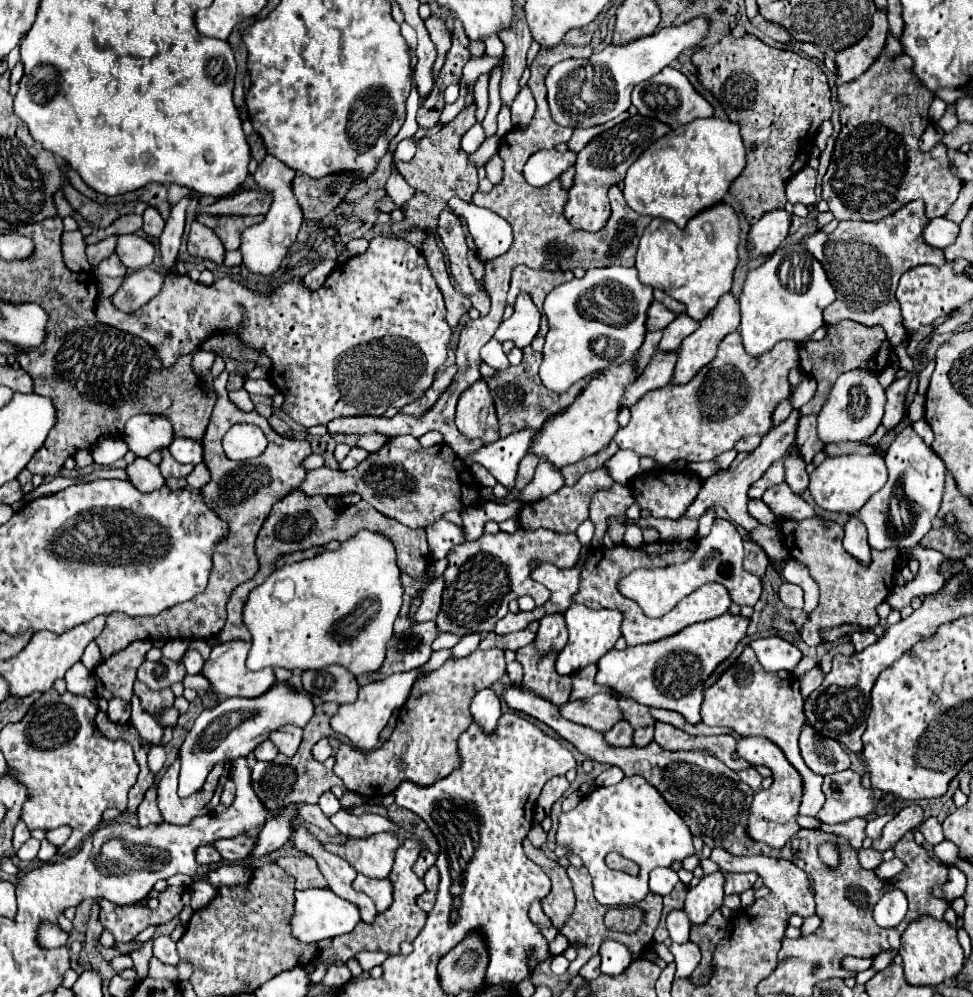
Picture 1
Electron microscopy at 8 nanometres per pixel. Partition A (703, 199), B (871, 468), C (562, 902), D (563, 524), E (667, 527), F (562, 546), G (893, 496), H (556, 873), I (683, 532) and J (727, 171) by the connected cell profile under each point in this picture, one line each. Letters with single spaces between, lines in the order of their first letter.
A J
B
C H
D
E I
F
G

